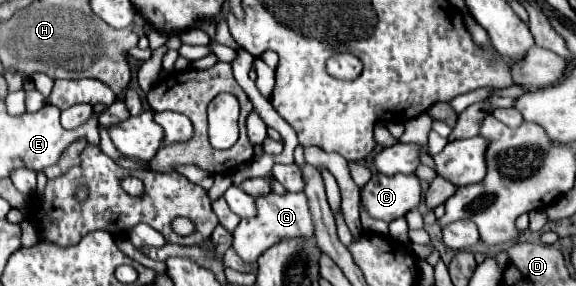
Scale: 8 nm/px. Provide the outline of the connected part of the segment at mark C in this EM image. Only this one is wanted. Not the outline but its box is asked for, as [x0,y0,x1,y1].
[361,173,423,223]

